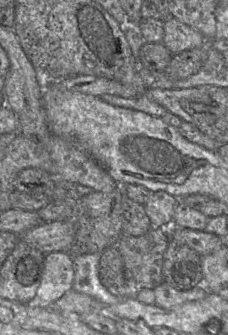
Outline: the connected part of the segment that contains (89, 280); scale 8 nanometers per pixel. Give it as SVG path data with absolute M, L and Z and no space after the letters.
M100 254L73 257L74 280L72 290L84 293L104 304L117 304L124 299L111 294L99 278Z

